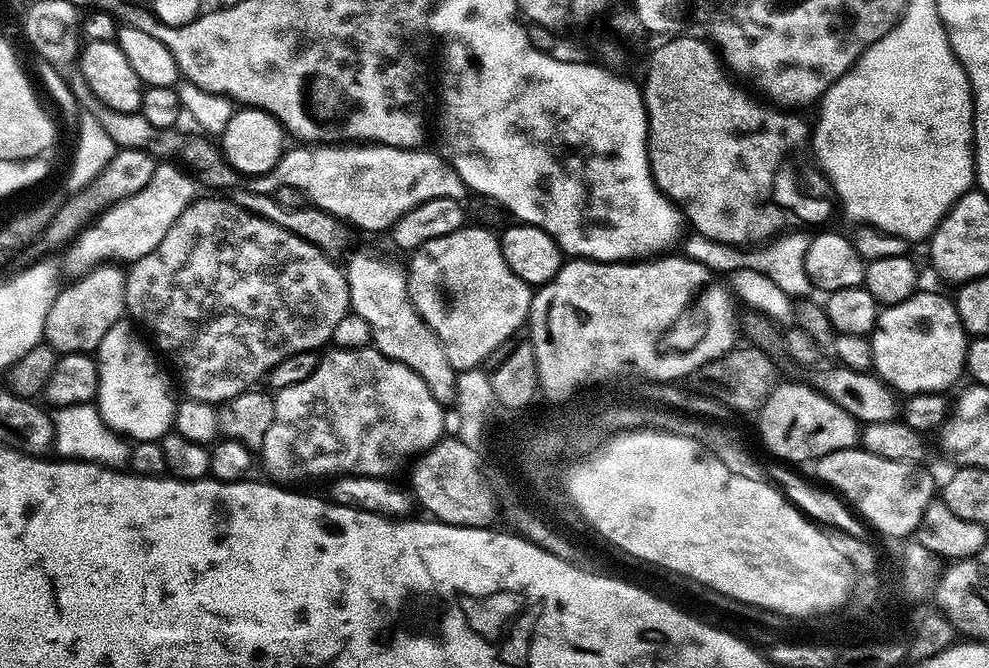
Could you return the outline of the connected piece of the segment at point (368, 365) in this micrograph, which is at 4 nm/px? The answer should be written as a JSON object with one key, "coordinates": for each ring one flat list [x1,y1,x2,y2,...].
{"coordinates":[[374,346,367,347,336,348,333,352,325,351,323,353,325,356,321,355,319,357,314,374,310,374,310,378,306,378,306,382,294,382,275,393,274,422,270,426,270,430,266,430,264,444,258,450,259,459,260,456,264,459,264,468,272,475,269,477,273,481,284,486,296,486,299,485,296,484,299,480,324,480,327,476,330,476,329,478,339,478,349,474,392,478,397,475,395,472,408,459,407,464,413,458,420,456,421,453,428,452,435,444,445,438,444,412,446,412,446,408,445,405,438,403,434,398,434,394,430,394,430,386,426,386,426,382,422,382,422,378,418,378,418,374,414,374,414,370,410,370,410,366,406,366,397,360,392,360,389,356,383,356]]}

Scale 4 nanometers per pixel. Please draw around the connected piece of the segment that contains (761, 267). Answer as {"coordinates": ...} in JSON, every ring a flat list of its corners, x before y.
{"coordinates":[[788,230,783,234,777,235,761,246,753,247,745,250,743,247,734,244,723,244,722,242,714,242,710,238,699,234,689,235,689,240,685,239,682,244,683,255,689,260,698,262,702,266,706,266,713,274,727,274,734,270,742,270,749,268,750,270,758,270,762,274,766,274,766,278,770,278,770,282,782,286,782,290,791,293,792,279,795,278,804,266,804,255,808,249,809,233,804,230]]}

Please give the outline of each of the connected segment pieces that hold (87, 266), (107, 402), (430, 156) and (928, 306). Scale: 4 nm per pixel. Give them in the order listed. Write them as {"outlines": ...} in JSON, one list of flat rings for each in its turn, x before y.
{"outlines":[[[172,162,157,163,146,186,136,194,107,207,87,227,82,228,70,244,67,245,62,272,68,278,84,276,91,268,98,268,109,262,131,262,150,254,162,238,166,238,166,230,174,226,178,214,186,210,192,201,197,199,198,185,183,167]],[[127,319,119,320,106,330,106,338,102,338,94,353,98,370,94,403,109,428,129,441,159,441,161,436,173,431,178,400,172,397,172,384,164,373,165,365,156,361,157,353,150,347,149,341,144,341,135,330]],[[348,142,343,146,340,144,317,144,315,146,296,146,300,148,289,147,281,156,280,161,273,166,266,174,258,174,251,177,247,181,246,188,249,192,257,192,263,196,270,196,275,194,282,186,294,186,294,190,302,190,305,201,313,208,320,208,323,212,329,212,331,216,336,216,343,220,345,224,351,226,353,229,361,228,364,232,380,232,391,229,396,220,406,214,414,206,418,206,422,202,430,202,434,198,450,198,451,200,463,201,464,195,469,195,470,189,462,182,462,178,453,170,451,164,439,151,424,152,420,148,395,148,394,146,386,146,385,144,370,144,367,142]],[[917,290,910,298,897,304,889,304,876,319,876,329,871,334,872,368,889,388,897,393,913,392,947,393,947,388,961,375,965,375,964,359,968,349,969,335,958,318,958,310,951,299,936,292]]]}

